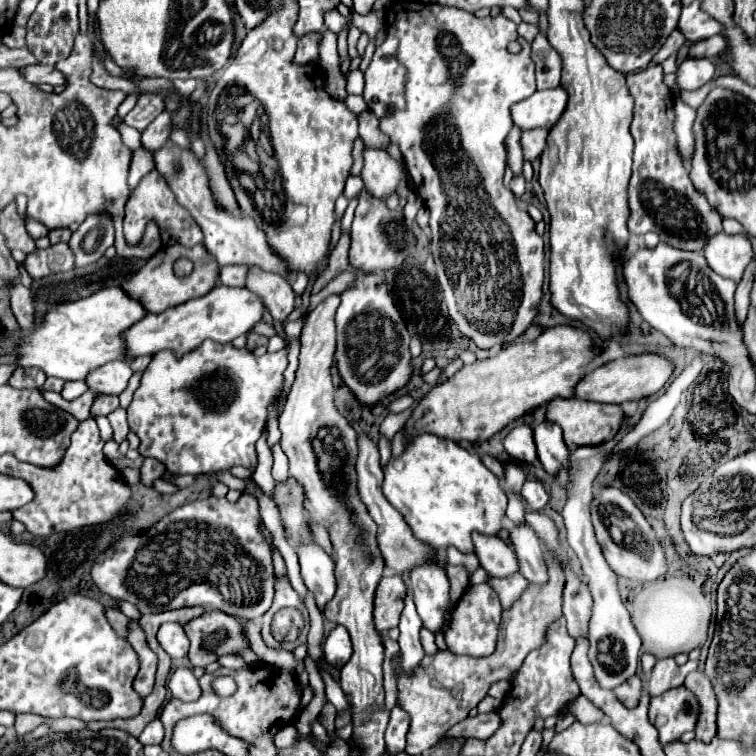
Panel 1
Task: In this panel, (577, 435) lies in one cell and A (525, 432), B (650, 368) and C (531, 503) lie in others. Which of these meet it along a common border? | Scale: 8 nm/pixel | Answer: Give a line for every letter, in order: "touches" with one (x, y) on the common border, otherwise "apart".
A: apart
B: touches (595, 401)
C: apart

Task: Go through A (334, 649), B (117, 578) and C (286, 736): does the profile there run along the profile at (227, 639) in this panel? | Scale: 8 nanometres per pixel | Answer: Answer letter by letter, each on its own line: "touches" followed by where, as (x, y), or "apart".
A: apart
B: touches (225, 613)
C: apart

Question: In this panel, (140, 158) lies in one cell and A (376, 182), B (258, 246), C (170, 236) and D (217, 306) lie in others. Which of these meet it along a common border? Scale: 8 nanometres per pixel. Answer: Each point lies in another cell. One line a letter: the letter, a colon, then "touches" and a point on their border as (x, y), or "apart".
A: apart
B: touches (152, 160)
C: touches (141, 179)
D: apart

